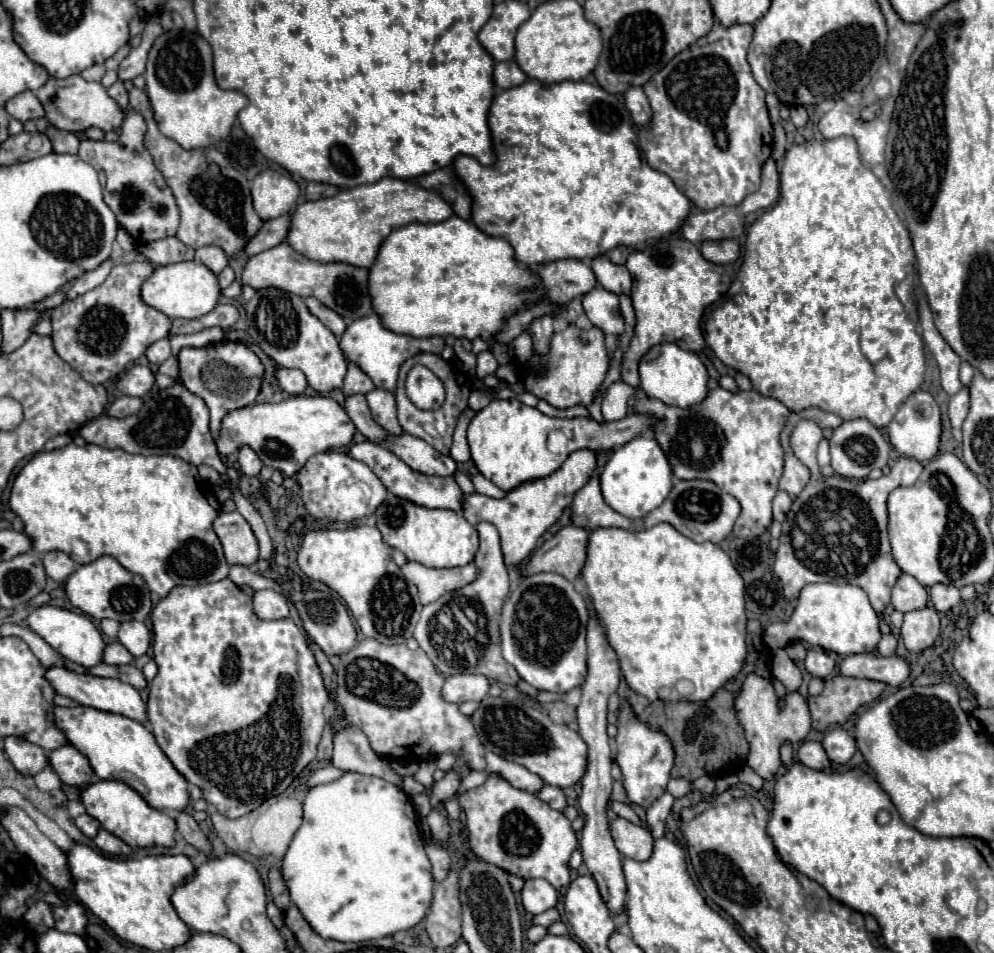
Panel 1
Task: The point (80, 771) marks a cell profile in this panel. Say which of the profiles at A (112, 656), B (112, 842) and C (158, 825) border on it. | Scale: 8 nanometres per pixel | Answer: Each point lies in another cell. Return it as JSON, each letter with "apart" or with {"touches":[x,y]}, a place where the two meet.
{"A":"apart","B":"apart","C":{"touches":[88,783]}}

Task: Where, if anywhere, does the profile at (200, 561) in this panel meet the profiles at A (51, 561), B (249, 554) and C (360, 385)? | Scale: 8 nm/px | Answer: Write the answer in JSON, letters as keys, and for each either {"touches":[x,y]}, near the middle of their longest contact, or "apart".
{"A":{"touches":[62,552]},"B":{"touches":[219,540]},"C":"apart"}

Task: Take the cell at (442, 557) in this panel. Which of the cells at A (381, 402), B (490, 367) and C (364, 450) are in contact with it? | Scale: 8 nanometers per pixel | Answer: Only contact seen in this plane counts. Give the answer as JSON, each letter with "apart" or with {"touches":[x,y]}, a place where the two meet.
{"A":"apart","B":"apart","C":{"touches":[422,505]}}

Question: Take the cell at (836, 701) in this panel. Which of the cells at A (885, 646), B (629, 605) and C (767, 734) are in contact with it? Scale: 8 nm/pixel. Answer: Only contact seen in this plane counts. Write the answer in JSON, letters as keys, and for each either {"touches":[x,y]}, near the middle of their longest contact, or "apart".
{"A":"apart","B":"apart","C":{"touches":[809,712]}}

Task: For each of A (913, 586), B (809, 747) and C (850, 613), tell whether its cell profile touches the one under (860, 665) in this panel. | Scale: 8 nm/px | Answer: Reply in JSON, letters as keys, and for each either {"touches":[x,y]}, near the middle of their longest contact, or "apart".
{"A":"apart","B":"apart","C":{"touches":[858,653]}}

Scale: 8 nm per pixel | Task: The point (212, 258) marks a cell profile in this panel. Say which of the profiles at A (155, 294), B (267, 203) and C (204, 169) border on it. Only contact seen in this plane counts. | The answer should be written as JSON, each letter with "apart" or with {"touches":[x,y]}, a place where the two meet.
{"A":{"touches":[206,266]},"B":"apart","C":{"touches":[215,245]}}

